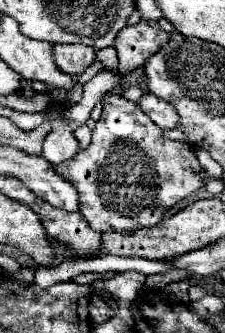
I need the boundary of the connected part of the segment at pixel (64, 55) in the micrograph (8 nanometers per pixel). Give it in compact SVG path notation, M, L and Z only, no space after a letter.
M55 44L53 56L61 72L79 76L85 72L87 66L93 64L97 52L85 44Z

